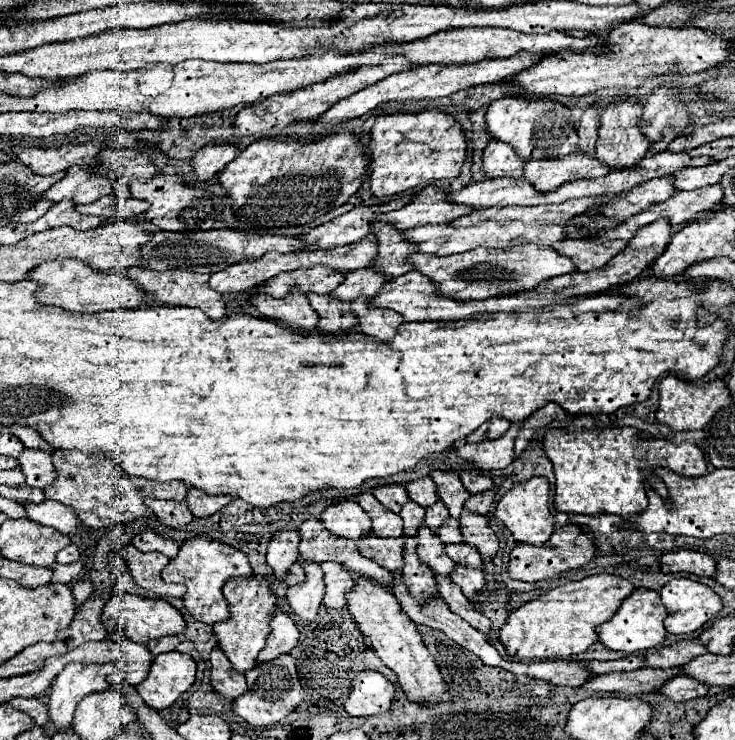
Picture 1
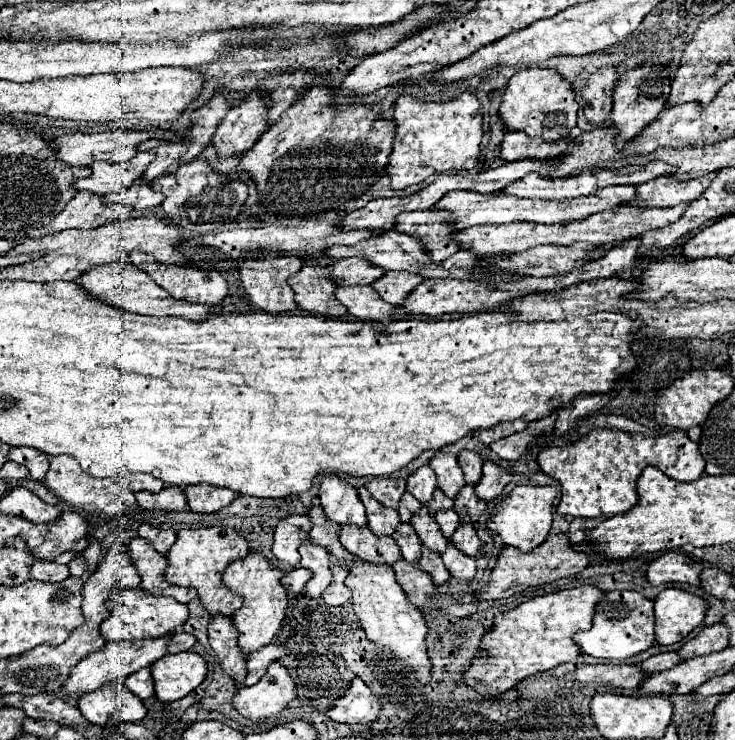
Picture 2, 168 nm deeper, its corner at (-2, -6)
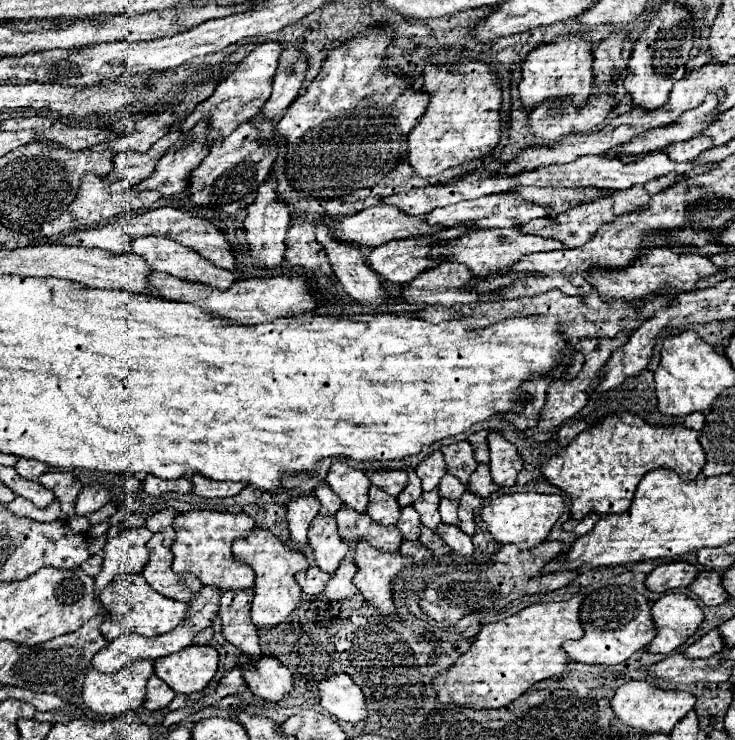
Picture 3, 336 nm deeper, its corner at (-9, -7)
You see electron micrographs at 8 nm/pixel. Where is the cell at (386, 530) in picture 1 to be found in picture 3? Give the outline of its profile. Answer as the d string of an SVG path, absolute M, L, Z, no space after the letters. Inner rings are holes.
M370 486L370 504L368 504L368 516L380 524L380 526L396 526L400 520L400 506L394 496L386 496L376 486Z

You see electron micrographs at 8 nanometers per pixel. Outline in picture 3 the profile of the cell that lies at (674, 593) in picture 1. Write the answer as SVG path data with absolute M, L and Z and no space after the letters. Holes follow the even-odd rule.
M674 592L656 600L650 612L658 634L650 642L648 650L662 654L670 654L686 644L704 620L704 612L696 600Z

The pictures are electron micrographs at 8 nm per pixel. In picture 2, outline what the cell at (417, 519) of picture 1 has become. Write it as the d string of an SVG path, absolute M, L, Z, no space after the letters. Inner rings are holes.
M405 493L405 495L401 497L399 507L397 507L397 511L399 511L399 515L401 515L401 521L403 521L403 523L409 523L411 517L413 517L413 513L417 511L417 507L421 507L421 503L419 503L411 493Z

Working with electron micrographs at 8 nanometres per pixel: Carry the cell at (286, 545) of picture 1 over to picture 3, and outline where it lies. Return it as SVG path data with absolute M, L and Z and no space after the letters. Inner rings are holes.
M302 496L288 502L288 530L290 540L296 546L306 544L310 522L318 516L318 500L314 496Z

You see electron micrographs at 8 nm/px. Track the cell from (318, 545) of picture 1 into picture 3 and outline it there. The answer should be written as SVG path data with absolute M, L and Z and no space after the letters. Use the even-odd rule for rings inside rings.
M324 484L324 486L318 486L316 488L316 498L320 500L320 514L322 516L334 516L340 508L342 508L342 504L340 504L340 498Z

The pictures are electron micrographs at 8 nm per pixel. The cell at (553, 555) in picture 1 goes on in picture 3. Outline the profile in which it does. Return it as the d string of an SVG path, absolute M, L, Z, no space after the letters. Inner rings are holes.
M544 542L532 550L518 550L516 546L500 546L500 550L492 556L492 566L488 566L488 570L484 572L458 570L444 576L436 576L420 594L420 606L436 622L442 622L444 626L452 626L466 614L500 610L512 600L522 598L526 594L544 594L564 588L574 578L580 576L580 570L560 570L548 574L542 572L542 568L550 560L562 554L564 554L564 542Z

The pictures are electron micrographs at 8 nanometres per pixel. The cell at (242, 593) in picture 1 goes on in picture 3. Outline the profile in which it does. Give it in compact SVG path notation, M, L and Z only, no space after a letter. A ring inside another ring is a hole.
M254 528L246 538L236 540L232 544L232 554L234 560L240 564L248 564L252 566L254 574L256 574L256 586L254 586L254 600L252 600L252 622L256 624L258 630L268 630L278 626L280 622L286 620L286 616L298 606L302 592L300 586L294 580L294 574L308 568L306 558L298 552L298 550L290 550L288 546L284 546L274 534L266 532L266 530L258 530Z

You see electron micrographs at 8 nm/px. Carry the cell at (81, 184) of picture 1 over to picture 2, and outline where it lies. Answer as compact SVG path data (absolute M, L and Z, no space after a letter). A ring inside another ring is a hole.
M139 151L133 159L125 163L97 161L91 165L91 175L87 179L79 179L75 183L75 189L87 189L97 195L125 191L139 175L143 175L143 171L153 159L153 151Z

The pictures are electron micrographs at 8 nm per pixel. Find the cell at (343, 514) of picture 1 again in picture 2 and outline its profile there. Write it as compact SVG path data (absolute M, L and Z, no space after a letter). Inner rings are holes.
M325 475L319 487L319 501L325 515L335 523L353 523L359 527L367 525L365 507L357 495L357 489L345 479L337 475Z

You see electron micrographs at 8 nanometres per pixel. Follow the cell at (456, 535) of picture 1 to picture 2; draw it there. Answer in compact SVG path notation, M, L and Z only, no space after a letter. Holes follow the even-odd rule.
M441 509L441 511L437 511L435 519L441 525L441 531L443 531L445 537L451 537L453 531L457 529L457 525L459 525L459 515L453 509Z

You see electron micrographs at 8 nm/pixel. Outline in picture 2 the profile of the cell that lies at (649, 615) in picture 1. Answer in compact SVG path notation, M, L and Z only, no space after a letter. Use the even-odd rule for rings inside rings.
M609 591L603 595L601 603L597 603L597 611L593 615L593 627L589 631L573 635L581 653L599 657L599 659L627 659L655 643L653 637L655 617L653 603L635 591Z

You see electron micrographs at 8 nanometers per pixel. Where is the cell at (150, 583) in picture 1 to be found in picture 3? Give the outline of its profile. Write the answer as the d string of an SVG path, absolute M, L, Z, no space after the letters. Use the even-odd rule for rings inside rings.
M152 536L146 542L150 560L142 570L142 576L146 582L160 592L166 598L178 600L178 602L188 602L194 598L194 594L202 588L200 580L196 576L180 576L172 572L172 550L162 544L162 536Z

